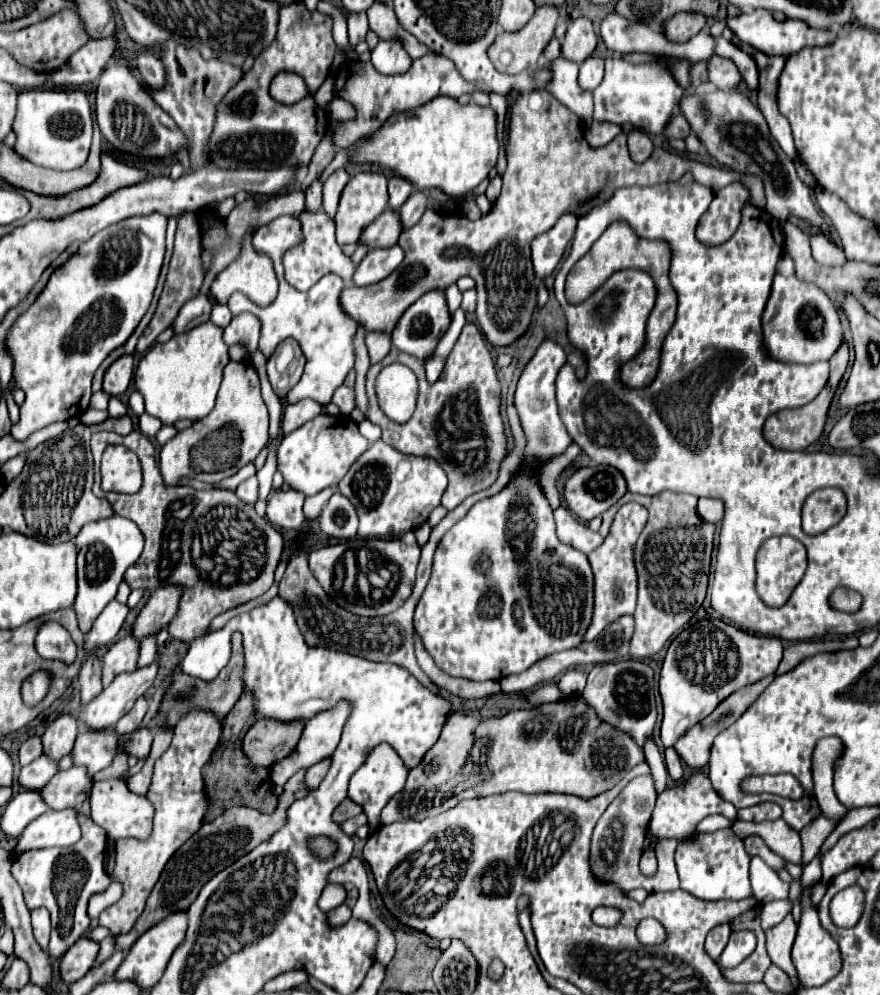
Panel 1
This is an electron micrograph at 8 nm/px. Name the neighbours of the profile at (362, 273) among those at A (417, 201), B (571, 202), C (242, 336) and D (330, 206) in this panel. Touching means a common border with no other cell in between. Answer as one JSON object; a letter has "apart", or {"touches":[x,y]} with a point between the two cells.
{"A":"apart","B":{"touches":[390,273]},"C":"apart","D":"apart"}

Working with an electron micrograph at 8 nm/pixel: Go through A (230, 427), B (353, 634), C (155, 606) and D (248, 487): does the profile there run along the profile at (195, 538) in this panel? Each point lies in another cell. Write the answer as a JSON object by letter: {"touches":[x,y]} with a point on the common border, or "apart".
{"A":{"touches":[162,477]},"B":{"touches":[224,612]},"C":{"touches":[180,599]},"D":{"touches":[240,498]}}

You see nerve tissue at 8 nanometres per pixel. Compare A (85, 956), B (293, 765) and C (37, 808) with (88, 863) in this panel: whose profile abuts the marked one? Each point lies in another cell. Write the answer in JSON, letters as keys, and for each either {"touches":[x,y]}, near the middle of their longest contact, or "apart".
{"A":{"touches":[72,945]},"B":"apart","C":"apart"}

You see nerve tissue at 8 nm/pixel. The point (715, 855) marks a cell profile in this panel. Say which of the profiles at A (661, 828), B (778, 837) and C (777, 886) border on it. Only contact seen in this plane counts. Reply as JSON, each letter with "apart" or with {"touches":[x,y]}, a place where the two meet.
{"A":{"touches":[689,838]},"B":{"touches":[736,834]},"C":{"touches":[749,876]}}

